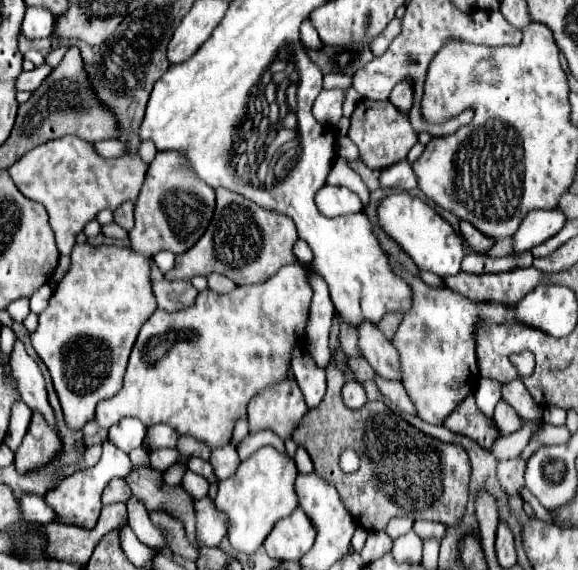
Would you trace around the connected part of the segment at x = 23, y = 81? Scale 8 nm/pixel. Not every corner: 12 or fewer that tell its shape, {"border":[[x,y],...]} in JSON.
{"border":[[48,64],[20,72],[16,90],[36,90],[50,74]]}

